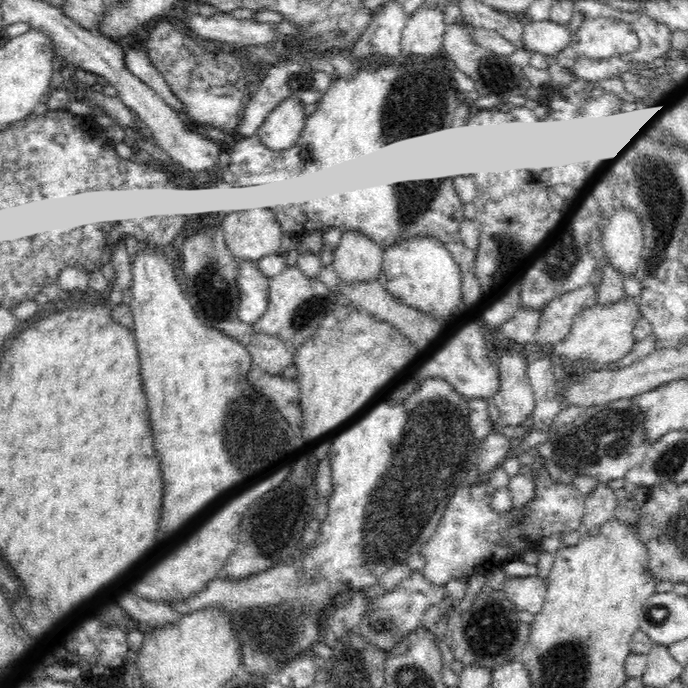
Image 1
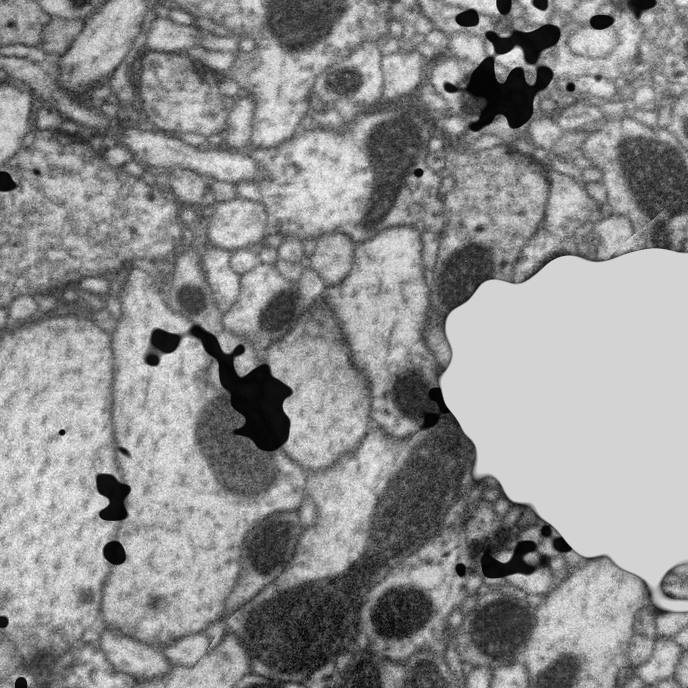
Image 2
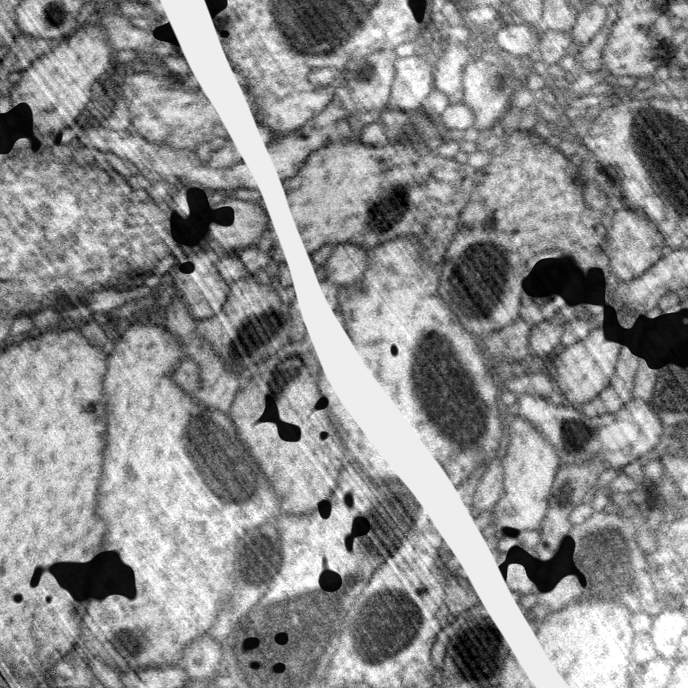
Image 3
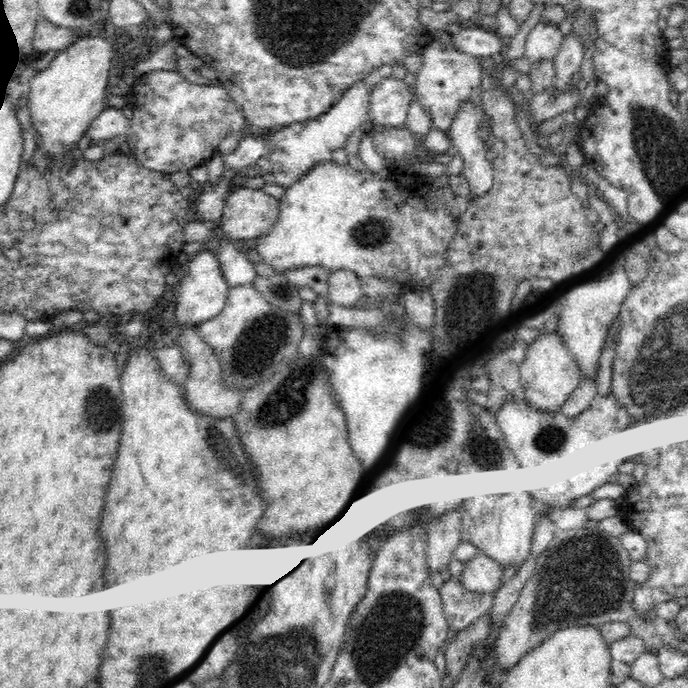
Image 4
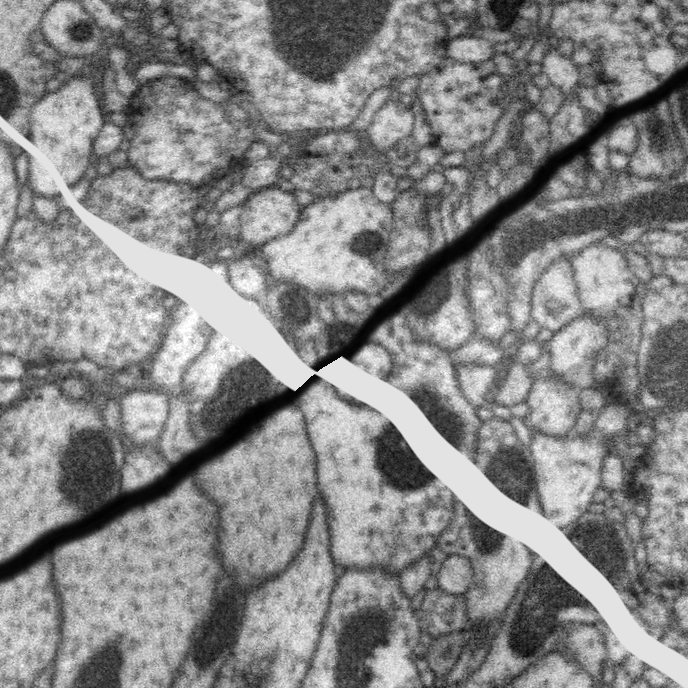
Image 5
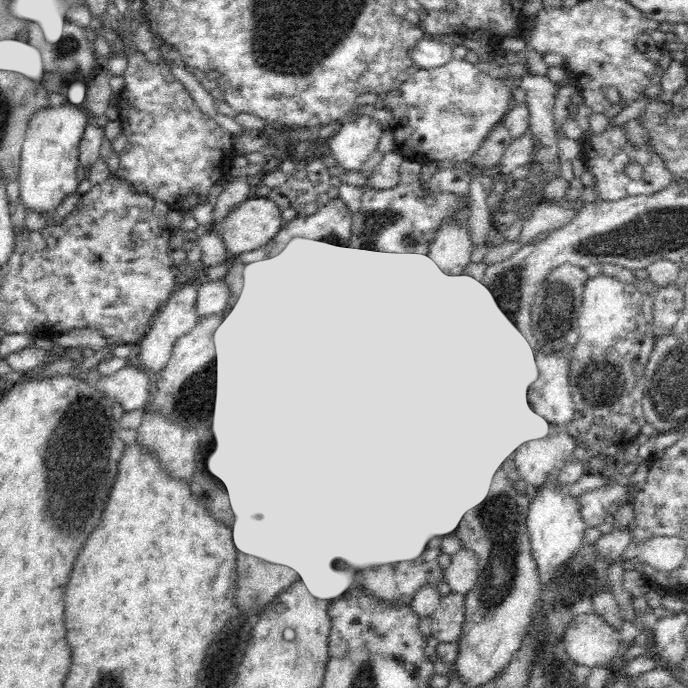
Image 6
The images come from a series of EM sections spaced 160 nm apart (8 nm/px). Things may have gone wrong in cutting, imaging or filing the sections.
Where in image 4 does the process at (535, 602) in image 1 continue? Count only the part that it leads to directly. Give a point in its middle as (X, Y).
(483, 575)

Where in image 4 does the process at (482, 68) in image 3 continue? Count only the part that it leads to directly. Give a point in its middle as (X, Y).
(464, 133)

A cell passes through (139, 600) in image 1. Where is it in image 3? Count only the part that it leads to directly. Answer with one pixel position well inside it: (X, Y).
(203, 654)

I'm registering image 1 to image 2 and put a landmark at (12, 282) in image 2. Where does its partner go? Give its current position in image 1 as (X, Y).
(26, 295)

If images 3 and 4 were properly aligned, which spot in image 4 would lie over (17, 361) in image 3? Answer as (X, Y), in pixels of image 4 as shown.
(29, 349)

